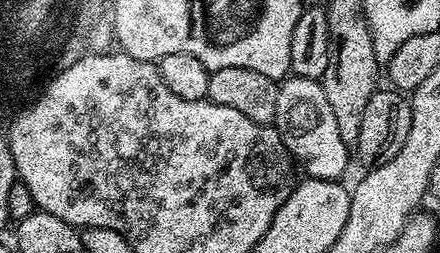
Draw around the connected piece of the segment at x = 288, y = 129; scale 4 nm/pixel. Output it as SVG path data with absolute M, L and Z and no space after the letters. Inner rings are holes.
M291 74L279 84L274 127L278 128L279 136L301 168L303 163L303 168L307 171L304 173L308 177L316 180L339 180L347 163L353 160L349 145L341 138L333 106L329 106L329 98L325 98L325 90L318 80Z

